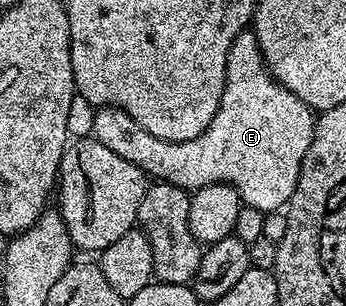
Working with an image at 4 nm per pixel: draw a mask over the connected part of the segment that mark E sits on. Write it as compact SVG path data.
M245 29L233 37L233 45L229 45L229 57L225 61L225 85L221 93L221 105L217 113L213 113L213 121L197 137L189 141L165 141L161 137L153 137L129 113L120 107L101 107L94 112L95 120L91 123L90 134L105 149L113 149L117 157L125 157L125 161L133 161L143 174L155 181L172 183L178 187L198 189L214 183L227 183L237 189L242 206L261 209L263 212L277 211L286 208L293 197L293 189L297 189L297 177L301 173L301 165L305 161L305 153L309 153L309 145L315 136L316 112L311 110L305 101L301 101L289 89L285 89L271 76L271 72L263 65L263 54L257 45L254 30Z

